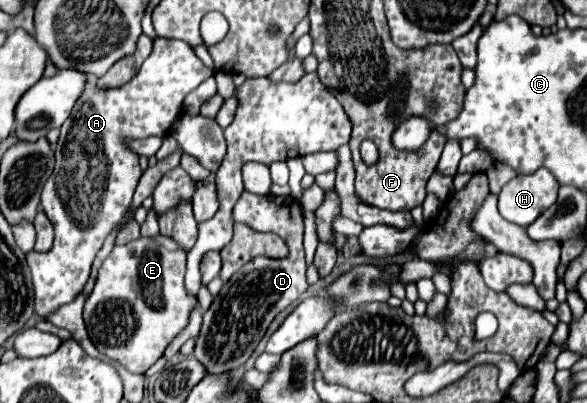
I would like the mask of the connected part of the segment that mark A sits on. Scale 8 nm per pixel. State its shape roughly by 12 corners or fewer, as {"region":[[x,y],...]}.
{"region":[[154,38],[128,84],[86,84],[26,254],[38,316],[82,292],[142,168],[122,140],[166,136],[210,76]]}

